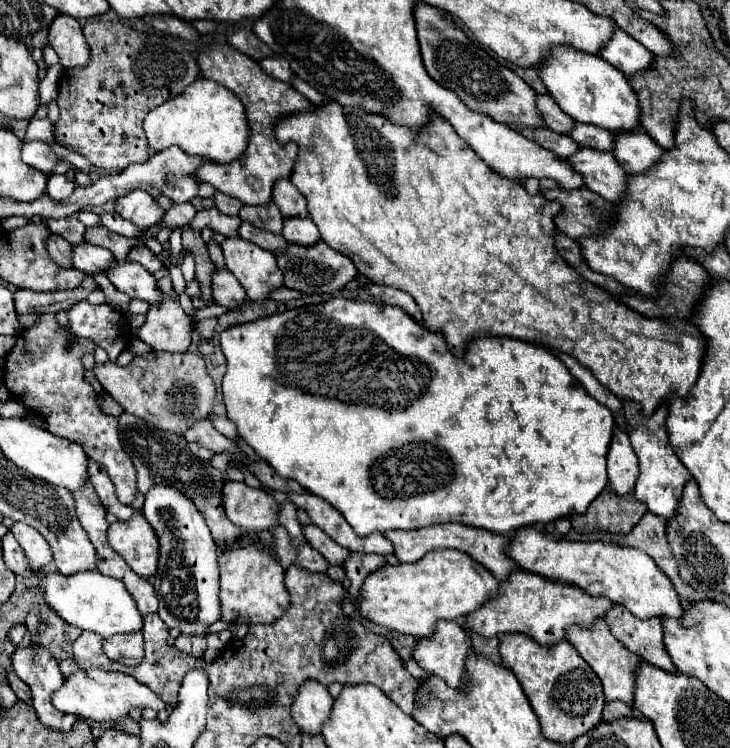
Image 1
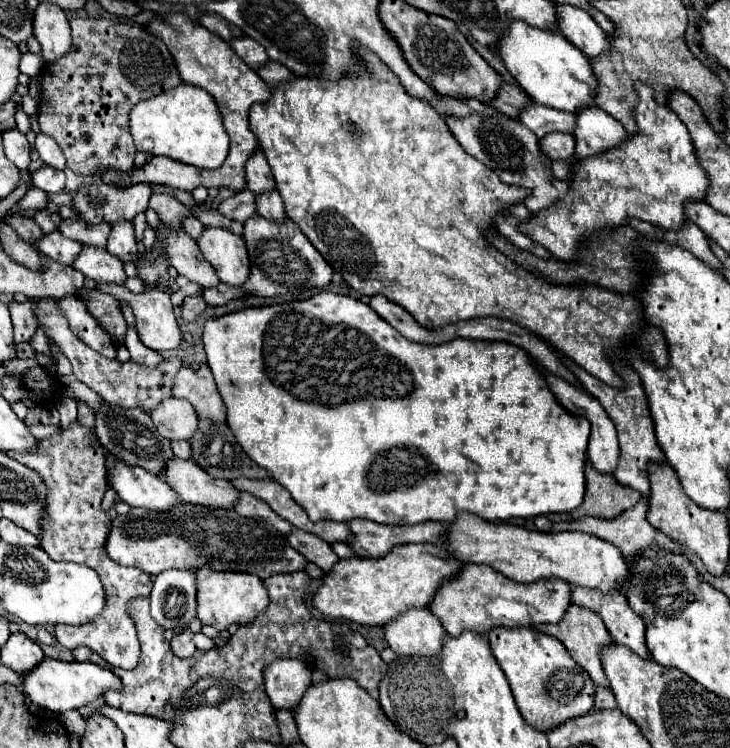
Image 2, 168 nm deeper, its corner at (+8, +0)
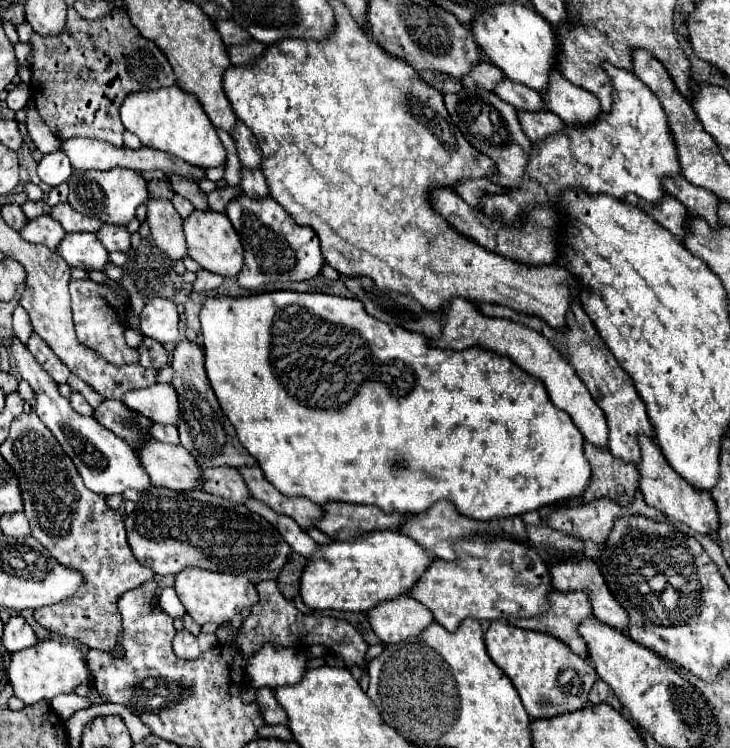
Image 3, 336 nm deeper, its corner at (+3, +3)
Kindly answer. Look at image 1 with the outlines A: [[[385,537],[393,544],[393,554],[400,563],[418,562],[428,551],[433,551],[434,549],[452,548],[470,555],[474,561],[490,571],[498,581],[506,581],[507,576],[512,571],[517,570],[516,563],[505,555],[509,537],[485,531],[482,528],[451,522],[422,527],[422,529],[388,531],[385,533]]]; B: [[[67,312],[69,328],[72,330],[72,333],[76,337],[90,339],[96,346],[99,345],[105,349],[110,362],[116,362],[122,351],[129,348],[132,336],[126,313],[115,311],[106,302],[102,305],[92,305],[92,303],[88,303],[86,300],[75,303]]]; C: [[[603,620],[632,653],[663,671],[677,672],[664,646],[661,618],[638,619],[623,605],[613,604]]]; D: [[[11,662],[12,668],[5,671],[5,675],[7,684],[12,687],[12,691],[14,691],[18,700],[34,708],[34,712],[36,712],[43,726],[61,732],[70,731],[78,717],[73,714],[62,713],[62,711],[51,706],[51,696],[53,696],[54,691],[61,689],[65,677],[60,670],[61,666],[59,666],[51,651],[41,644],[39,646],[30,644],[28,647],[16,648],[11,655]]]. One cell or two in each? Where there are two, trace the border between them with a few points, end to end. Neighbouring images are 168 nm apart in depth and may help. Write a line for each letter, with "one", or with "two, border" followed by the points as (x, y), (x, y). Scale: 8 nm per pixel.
A: one
B: one
C: one
D: two, border (12, 667), (12, 670), (29, 688), (31, 704)

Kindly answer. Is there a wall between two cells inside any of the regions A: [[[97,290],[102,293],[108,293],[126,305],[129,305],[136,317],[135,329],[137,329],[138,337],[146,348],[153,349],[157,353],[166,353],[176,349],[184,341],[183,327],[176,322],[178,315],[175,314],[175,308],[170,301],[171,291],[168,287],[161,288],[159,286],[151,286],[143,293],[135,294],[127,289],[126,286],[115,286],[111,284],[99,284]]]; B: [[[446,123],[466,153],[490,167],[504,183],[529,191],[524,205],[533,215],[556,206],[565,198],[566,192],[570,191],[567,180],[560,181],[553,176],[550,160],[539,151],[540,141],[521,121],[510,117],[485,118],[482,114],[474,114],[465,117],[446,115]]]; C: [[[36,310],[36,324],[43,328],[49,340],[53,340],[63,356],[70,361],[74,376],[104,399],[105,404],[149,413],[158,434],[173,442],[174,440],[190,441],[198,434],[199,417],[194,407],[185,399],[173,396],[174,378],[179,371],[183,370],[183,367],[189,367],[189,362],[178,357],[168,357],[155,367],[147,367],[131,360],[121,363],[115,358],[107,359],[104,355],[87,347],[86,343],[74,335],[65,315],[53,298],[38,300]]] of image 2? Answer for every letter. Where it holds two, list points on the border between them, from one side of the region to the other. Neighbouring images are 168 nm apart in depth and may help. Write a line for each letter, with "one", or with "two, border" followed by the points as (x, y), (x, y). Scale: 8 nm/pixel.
A: one
B: one
C: two, border (173, 396), (167, 397), (149, 414)

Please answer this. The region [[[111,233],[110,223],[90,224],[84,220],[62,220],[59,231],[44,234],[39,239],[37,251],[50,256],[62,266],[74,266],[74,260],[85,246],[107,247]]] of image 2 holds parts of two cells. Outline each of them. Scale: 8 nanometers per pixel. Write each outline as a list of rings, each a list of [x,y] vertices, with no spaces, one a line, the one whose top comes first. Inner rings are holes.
[[[67,219],[62,220],[59,233],[68,239],[83,243],[84,246],[94,246],[104,249],[107,247],[111,225],[106,222],[90,224],[84,222],[84,220]]]
[[[59,231],[44,234],[42,239],[39,239],[37,251],[40,254],[50,256],[62,266],[74,266],[74,260],[81,254],[83,243],[73,241],[64,237]]]

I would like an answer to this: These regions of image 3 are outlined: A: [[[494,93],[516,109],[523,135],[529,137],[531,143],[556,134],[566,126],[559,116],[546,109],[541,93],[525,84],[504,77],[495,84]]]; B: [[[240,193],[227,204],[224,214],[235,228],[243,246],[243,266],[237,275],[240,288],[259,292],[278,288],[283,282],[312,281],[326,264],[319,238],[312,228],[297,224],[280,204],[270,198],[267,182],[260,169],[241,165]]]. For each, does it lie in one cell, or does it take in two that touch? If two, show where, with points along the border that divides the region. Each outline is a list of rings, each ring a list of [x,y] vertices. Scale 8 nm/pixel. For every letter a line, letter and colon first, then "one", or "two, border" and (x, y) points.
A: two, border (516, 109), (530, 109), (532, 111), (545, 109)
B: two, border (241, 192), (255, 198), (269, 196)

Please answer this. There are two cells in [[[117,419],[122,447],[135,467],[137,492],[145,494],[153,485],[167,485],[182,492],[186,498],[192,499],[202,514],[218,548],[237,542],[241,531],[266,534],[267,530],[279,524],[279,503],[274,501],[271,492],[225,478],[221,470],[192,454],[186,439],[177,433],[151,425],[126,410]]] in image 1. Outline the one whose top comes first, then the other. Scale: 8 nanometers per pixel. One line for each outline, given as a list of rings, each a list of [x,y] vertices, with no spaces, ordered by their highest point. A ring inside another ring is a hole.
[[[126,410],[118,416],[118,433],[124,452],[130,456],[135,467],[137,492],[145,494],[153,485],[167,485],[182,492],[186,498],[192,499],[196,508],[210,528],[212,538],[218,548],[231,546],[237,542],[241,530],[235,523],[231,523],[222,506],[222,487],[225,474],[212,467],[207,461],[198,459],[192,454],[188,442],[183,436],[171,431],[163,430],[159,426],[151,425],[144,419],[139,419]]]
[[[225,478],[222,487],[222,506],[231,523],[247,533],[261,532],[277,527],[278,504],[271,492],[248,487],[244,482]]]

